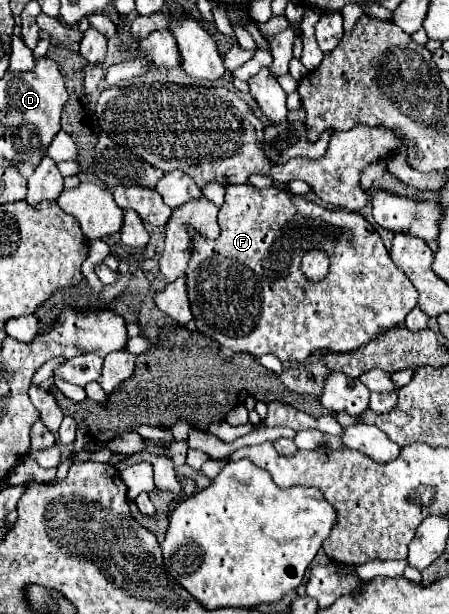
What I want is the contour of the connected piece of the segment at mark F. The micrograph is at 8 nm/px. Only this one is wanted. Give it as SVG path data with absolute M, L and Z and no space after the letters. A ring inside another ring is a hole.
M244 183L244 185L228 185L226 189L226 197L224 197L224 205L218 211L218 225L220 225L220 235L218 239L202 239L194 227L186 227L190 237L192 237L192 253L190 253L190 261L186 267L186 287L188 287L188 299L190 299L190 309L192 309L192 317L196 321L196 327L202 335L210 337L212 341L218 343L220 347L220 355L230 359L238 353L250 353L254 357L262 357L266 353L276 355L282 363L302 363L306 361L310 355L314 353L348 353L354 351L362 345L366 345L368 341L372 341L374 337L378 337L382 331L394 327L394 325L402 325L406 315L416 307L416 289L412 287L410 279L394 267L388 249L384 247L378 231L360 215L360 213L350 213L350 211L340 211L340 209L326 209L322 205L316 205L312 201L306 201L302 195L292 195L286 189L280 187L266 187L266 189L254 189L252 185ZM320 247L322 251L328 253L330 257L330 273L320 281L320 283L310 283L302 271L300 271L300 263L302 263L302 255L308 249Z

